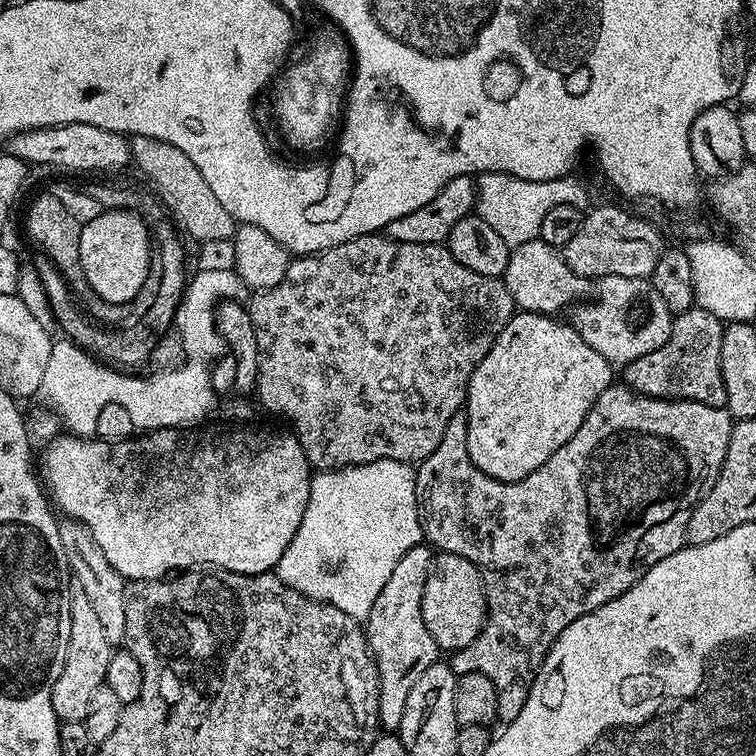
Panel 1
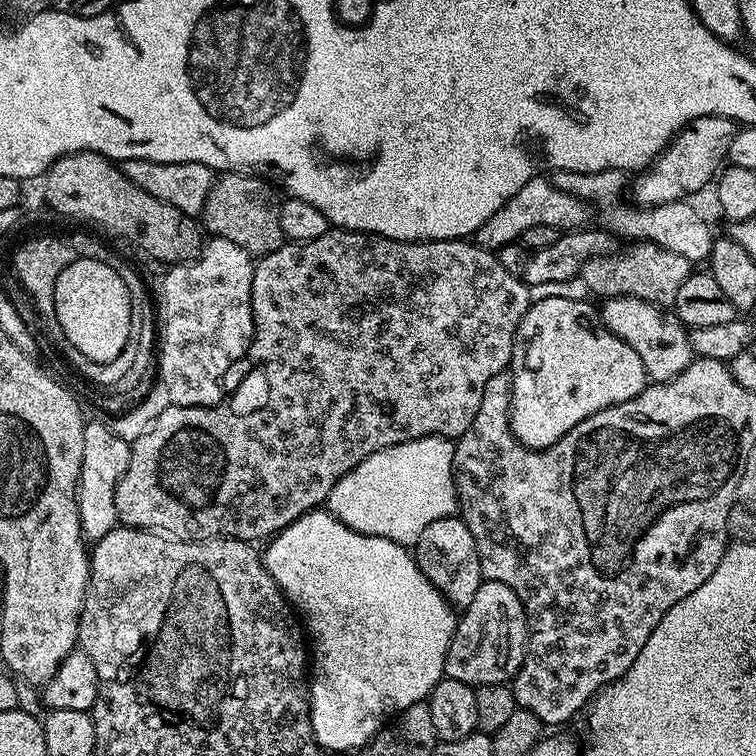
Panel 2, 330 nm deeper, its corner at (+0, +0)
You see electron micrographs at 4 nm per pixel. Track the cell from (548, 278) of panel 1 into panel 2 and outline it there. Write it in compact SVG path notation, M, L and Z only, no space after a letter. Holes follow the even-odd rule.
M610 296L603 301L603 304L604 324L614 335L622 338L622 342L626 342L626 346L630 346L630 350L634 350L638 358L642 358L642 366L649 381L661 384L672 380L678 374L682 374L686 366L690 366L694 359L692 337L675 311L662 311L661 305L651 304L633 296Z

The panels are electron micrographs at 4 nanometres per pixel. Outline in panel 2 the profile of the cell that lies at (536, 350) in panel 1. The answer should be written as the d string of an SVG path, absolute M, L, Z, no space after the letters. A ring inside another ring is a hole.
M572 295L570 297L544 298L541 301L533 302L528 305L526 314L518 326L516 345L512 351L512 362L510 365L512 407L508 409L508 420L512 424L512 432L518 438L518 442L522 442L528 448L549 448L554 446L563 436L570 434L570 430L574 430L574 426L578 426L578 422L598 414L598 410L606 410L610 406L621 404L638 394L642 394L642 390L648 387L650 383L646 370L642 366L642 358L638 358L638 354L634 354L634 350L630 350L630 346L626 346L626 342L622 342L622 338L618 338L611 332L607 325L604 324L603 315L598 311L597 305L595 308L591 304L593 301L591 299L588 300L578 300L575 295Z

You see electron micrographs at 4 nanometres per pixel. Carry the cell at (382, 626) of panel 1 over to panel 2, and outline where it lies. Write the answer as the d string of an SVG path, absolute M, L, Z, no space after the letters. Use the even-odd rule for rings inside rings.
M445 515L420 529L420 535L414 540L414 555L422 574L426 574L426 578L446 597L453 609L463 610L474 602L474 594L478 594L484 575L474 534L470 534L463 520Z

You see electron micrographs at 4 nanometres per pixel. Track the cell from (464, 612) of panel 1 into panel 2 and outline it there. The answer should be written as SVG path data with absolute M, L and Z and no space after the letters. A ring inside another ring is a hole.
M484 580L474 594L474 602L463 609L456 625L456 633L450 642L450 650L444 663L445 677L457 679L471 686L482 684L508 684L524 665L524 655L528 653L528 619L524 617L524 603L502 582Z

